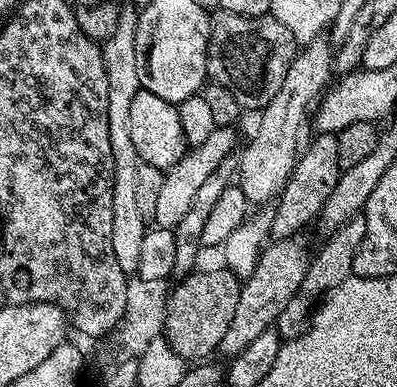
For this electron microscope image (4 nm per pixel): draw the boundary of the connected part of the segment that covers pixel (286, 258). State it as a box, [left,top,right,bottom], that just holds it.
[219,237,311,356]

